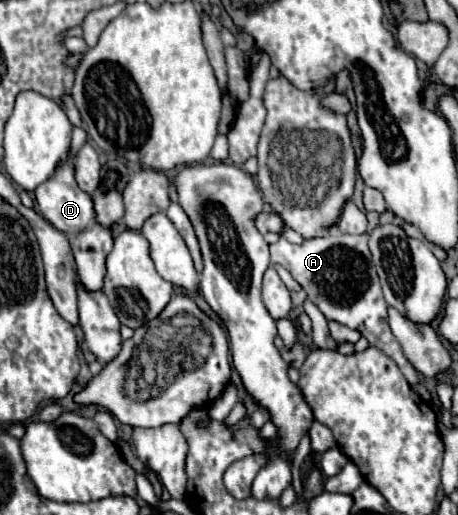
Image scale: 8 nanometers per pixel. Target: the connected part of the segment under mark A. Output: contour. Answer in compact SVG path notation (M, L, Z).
M327 234L317 238L307 238L301 244L291 244L285 238L271 244L271 262L281 264L291 272L291 276L307 292L307 298L325 314L327 320L335 320L347 328L359 330L371 346L383 350L391 356L403 376L411 386L419 384L417 370L407 362L397 338L391 334L387 318L387 302L381 292L379 276L375 272L371 252L369 252L369 234L351 236L351 234Z

